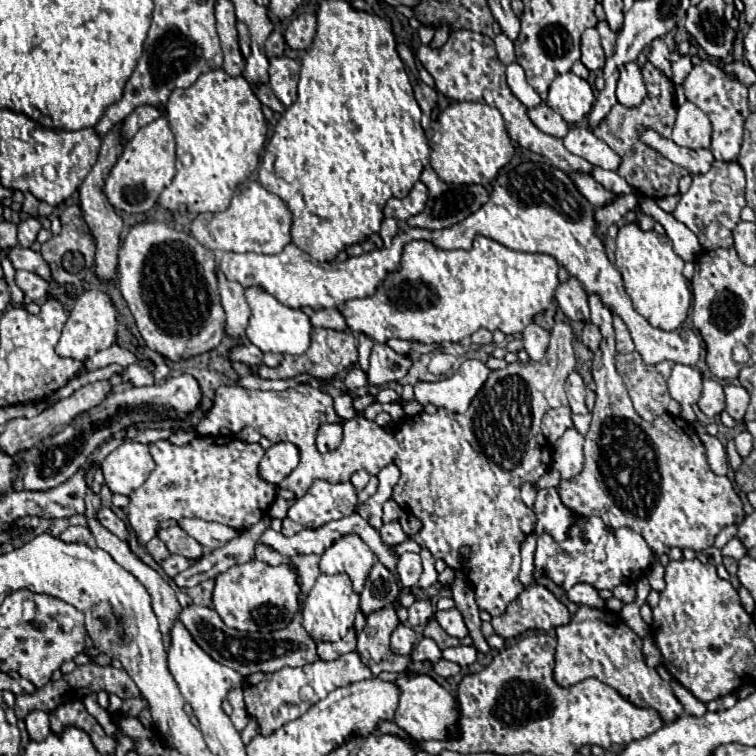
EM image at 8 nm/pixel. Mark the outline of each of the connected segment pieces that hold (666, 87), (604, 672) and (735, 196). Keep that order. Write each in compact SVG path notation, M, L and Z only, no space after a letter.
M650 63L644 65L642 75L644 75L644 83L648 89L646 99L636 107L626 107L622 103L614 105L610 109L610 113L604 117L604 121L598 125L598 129L594 129L594 135L620 155L622 161L620 161L620 167L616 169L616 173L620 177L624 177L630 187L634 187L638 193L642 193L650 199L660 199L666 195L678 195L678 181L684 175L690 175L690 171L668 161L666 157L662 157L660 153L656 153L654 149L650 149L648 145L644 145L638 139L638 131L642 127L656 129L662 137L670 137L672 127L674 127L674 119L676 119L674 85L662 73L658 73L658 69L654 69L654 65L650 65Z
M580 605L578 611L570 617L570 623L556 627L556 635L558 647L554 681L560 687L572 687L588 677L594 677L616 689L632 705L658 711L664 723L672 723L684 715L684 707L674 697L670 685L660 679L656 669L646 667L642 657L642 639L622 621L618 613Z
M714 161L708 173L692 177L692 187L680 197L678 209L672 215L698 235L704 249L730 247L732 229L740 221L742 207L746 205L745 184L745 174L738 163Z

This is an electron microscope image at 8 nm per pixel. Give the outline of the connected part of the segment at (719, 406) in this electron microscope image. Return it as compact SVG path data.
M714 379L702 381L702 395L698 399L698 407L708 417L714 417L724 411L724 391L718 381L714 381Z

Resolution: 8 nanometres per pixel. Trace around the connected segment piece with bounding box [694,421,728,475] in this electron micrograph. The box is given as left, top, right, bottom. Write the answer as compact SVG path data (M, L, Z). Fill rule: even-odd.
M696 421L694 427L696 427L696 431L698 431L698 435L700 435L700 439L702 439L704 447L706 447L706 457L708 457L708 463L710 463L712 473L716 473L716 475L726 475L726 471L728 471L728 457L726 457L724 445L722 445L716 437L710 437L710 435L704 431L702 423Z

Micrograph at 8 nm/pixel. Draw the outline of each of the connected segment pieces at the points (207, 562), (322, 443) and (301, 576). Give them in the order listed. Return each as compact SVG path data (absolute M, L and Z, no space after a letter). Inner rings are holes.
M266 513L260 523L256 523L252 529L242 531L236 539L228 541L226 545L210 551L206 557L202 557L198 563L190 565L186 571L178 573L174 577L174 583L180 589L186 587L196 587L198 583L206 581L206 579L216 579L220 573L228 571L232 565L240 565L240 563L248 563L250 559L254 559L254 547L258 537L270 527L270 515Z
M322 425L320 433L318 433L318 451L326 453L330 449L336 449L338 443L342 439L342 431L340 431L340 425Z
M302 555L302 557L290 559L290 563L298 569L298 581L302 581L302 601L308 595L308 591L312 589L316 577L320 575L318 561L320 561L318 555Z

